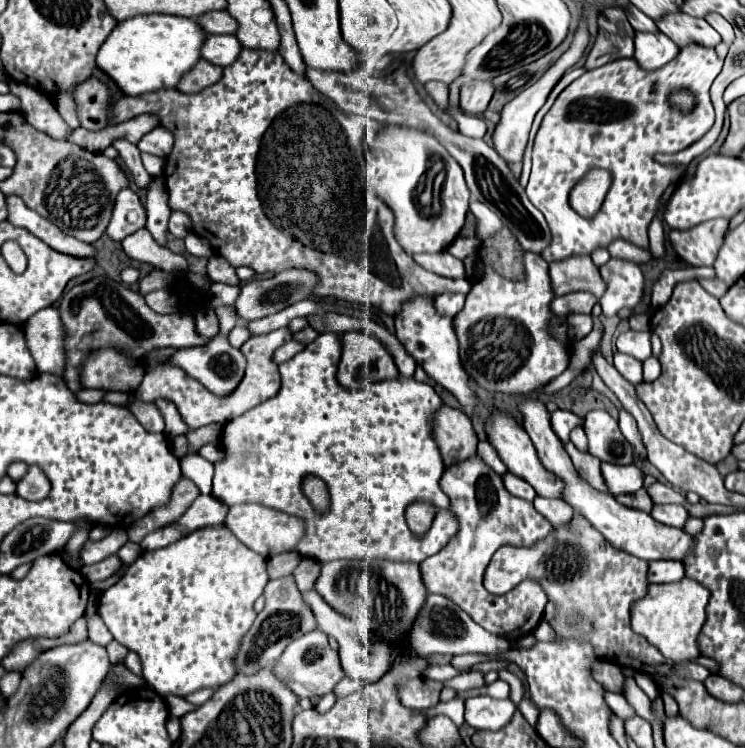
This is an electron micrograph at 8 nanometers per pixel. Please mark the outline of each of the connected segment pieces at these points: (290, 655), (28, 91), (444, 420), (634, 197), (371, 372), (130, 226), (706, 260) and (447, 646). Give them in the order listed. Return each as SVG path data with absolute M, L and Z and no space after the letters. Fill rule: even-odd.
M313 630L309 634L303 634L295 642L287 646L287 650L281 654L281 658L273 666L275 676L287 684L299 698L313 698L313 696L323 696L335 688L335 684L345 676L339 656L331 650L329 638L323 636L321 630Z
M9 82L9 90L11 90L11 94L15 94L21 100L21 114L33 128L49 134L51 138L65 140L65 136L71 130L61 120L59 112L55 110L51 100L47 100L47 96L43 92L35 90L31 86L25 86L25 84L15 84L15 82Z
M443 406L435 414L433 426L435 426L433 434L439 444L445 466L453 466L475 454L477 436L471 428L469 418L461 410Z
M687 44L679 50L679 56L671 60L671 64L665 64L655 72L643 70L633 58L617 58L597 70L587 70L581 78L571 82L559 94L551 110L545 114L541 128L535 136L533 168L529 184L525 188L531 204L541 210L553 234L551 244L541 254L547 262L561 262L565 258L583 254L589 256L595 248L607 248L617 238L627 240L639 248L649 246L647 228L659 210L659 200L663 192L669 186L681 182L685 176L685 172L661 170L661 164L653 160L653 154L679 152L697 142L711 128L715 114L709 98L709 88L721 68L723 60L717 58L713 48ZM677 84L687 84L689 92L695 96L695 108L691 112L681 112L669 102L669 94L677 90ZM591 168L607 168L613 174L613 184L605 196L601 210L593 218L583 218L569 206L569 192L575 182L579 182Z
M363 332L341 334L341 362L337 382L347 390L365 388L371 382L397 378L399 370L385 346Z
M123 188L117 194L113 218L107 226L107 234L113 240L123 240L125 236L137 232L145 226L145 208L139 202L139 196L131 188Z
M715 218L701 222L689 230L673 230L671 242L677 256L691 266L713 266L715 256L723 244L729 220Z
M427 594L427 604L423 604L423 612L419 614L419 620L415 620L415 628L411 628L411 650L419 652L419 656L431 656L431 654L485 654L495 656L499 652L507 652L511 648L509 640L503 636L497 636L479 628L455 602L449 598L443 598L439 594Z

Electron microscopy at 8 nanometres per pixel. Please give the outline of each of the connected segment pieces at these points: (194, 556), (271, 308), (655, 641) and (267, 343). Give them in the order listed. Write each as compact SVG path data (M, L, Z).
M219 524L219 528L191 532L183 540L165 548L143 552L115 586L101 592L97 602L97 612L101 616L95 612L95 616L87 618L87 632L89 638L101 646L107 646L115 638L129 650L137 652L145 682L161 696L185 696L187 702L201 706L213 696L211 688L219 688L235 676L233 658L243 634L247 634L257 616L253 602L263 594L263 588L263 558L241 544L225 524Z
M285 270L285 272L279 272L275 274L273 278L267 278L267 280L251 280L251 282L245 282L241 286L241 294L239 298L235 300L233 308L237 312L237 316L245 322L251 322L251 320L259 320L263 316L269 316L269 314L275 314L303 298L309 298L313 296L313 288L317 284L317 278L313 276L313 272L309 270Z
M691 578L679 580L679 584L649 584L647 594L631 606L631 628L675 662L697 658L697 634L705 620L707 600L709 590Z
M287 328L283 330L275 330L275 332L269 332L269 334L263 334L263 336L253 336L251 340L247 340L243 344L243 354L247 356L247 370L245 370L245 378L243 382L237 386L237 390L227 396L227 398L217 398L213 396L209 390L205 390L195 378L187 376L181 368L173 366L173 364L161 364L161 366L153 366L141 386L137 388L135 396L145 400L145 402L155 402L157 398L167 398L171 402L175 402L175 406L179 408L185 424L189 428L201 428L201 426L207 426L207 424L227 424L231 422L235 416L241 416L243 412L255 408L257 404L261 404L263 400L269 400L271 396L275 396L279 392L279 370L277 370L277 364L273 362L273 354L279 346L285 344L285 340L289 340L291 334L287 332Z

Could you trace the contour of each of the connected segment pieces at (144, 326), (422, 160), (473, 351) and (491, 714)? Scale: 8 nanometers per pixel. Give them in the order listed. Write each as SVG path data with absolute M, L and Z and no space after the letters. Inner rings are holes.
M97 276L85 284L79 284L71 288L61 304L61 322L65 328L65 370L63 370L63 380L71 392L79 392L79 372L81 372L81 362L95 350L105 348L109 344L121 344L131 356L135 358L145 358L151 350L155 348L183 348L183 346L205 346L209 340L199 336L195 332L195 318L193 316L183 316L179 312L175 314L157 314L153 312L141 294L131 292L117 284L115 280L107 276Z
M383 126L373 138L373 148L379 154L377 172L391 172L391 210L395 212L397 220L397 242L407 254L447 250L447 246L459 236L465 224L465 214L469 210L469 188L465 186L461 166L445 150L445 146L435 140L435 136L429 136L415 128Z
M525 252L523 260L525 260L523 282L505 280L485 262L487 276L473 284L471 292L467 294L465 308L453 318L455 334L459 334L459 352L463 356L463 368L467 368L467 374L471 376L471 380L477 386L485 388L487 392L501 392L509 396L531 394L541 386L549 384L553 378L557 378L567 368L567 362L569 362L569 354L567 354L569 348L549 334L549 322L553 316L553 312L549 310L549 304L555 298L551 290L549 274L547 274L549 264L541 256L531 252Z
M479 694L465 700L465 722L475 730L499 730L511 720L515 710L511 700L495 700Z

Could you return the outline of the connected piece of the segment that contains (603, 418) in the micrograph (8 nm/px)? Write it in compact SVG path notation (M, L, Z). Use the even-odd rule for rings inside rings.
M593 410L585 416L583 430L587 434L589 454L599 458L601 462L611 464L631 464L633 450L631 444L619 430L615 418L611 418L605 410Z

